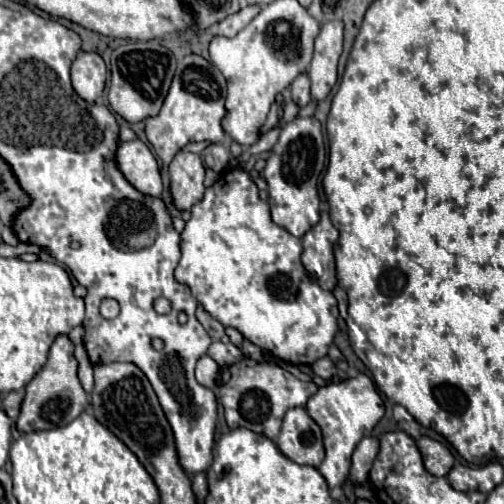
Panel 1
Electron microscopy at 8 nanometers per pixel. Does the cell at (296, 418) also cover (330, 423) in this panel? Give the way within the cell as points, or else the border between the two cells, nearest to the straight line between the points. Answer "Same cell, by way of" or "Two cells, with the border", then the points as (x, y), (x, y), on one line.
Two cells, with the border (304, 407), (309, 417), (319, 425), (322, 431), (325, 458), (318, 469)

